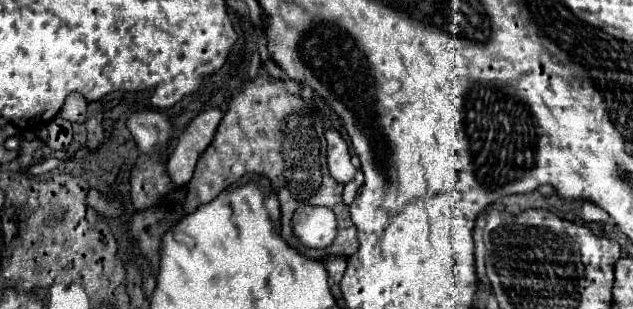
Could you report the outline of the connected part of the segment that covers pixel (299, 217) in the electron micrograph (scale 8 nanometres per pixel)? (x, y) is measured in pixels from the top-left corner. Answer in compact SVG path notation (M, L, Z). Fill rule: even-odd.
M299 206L295 218L291 220L293 234L307 248L325 248L331 246L337 236L337 220L329 208L321 206Z

